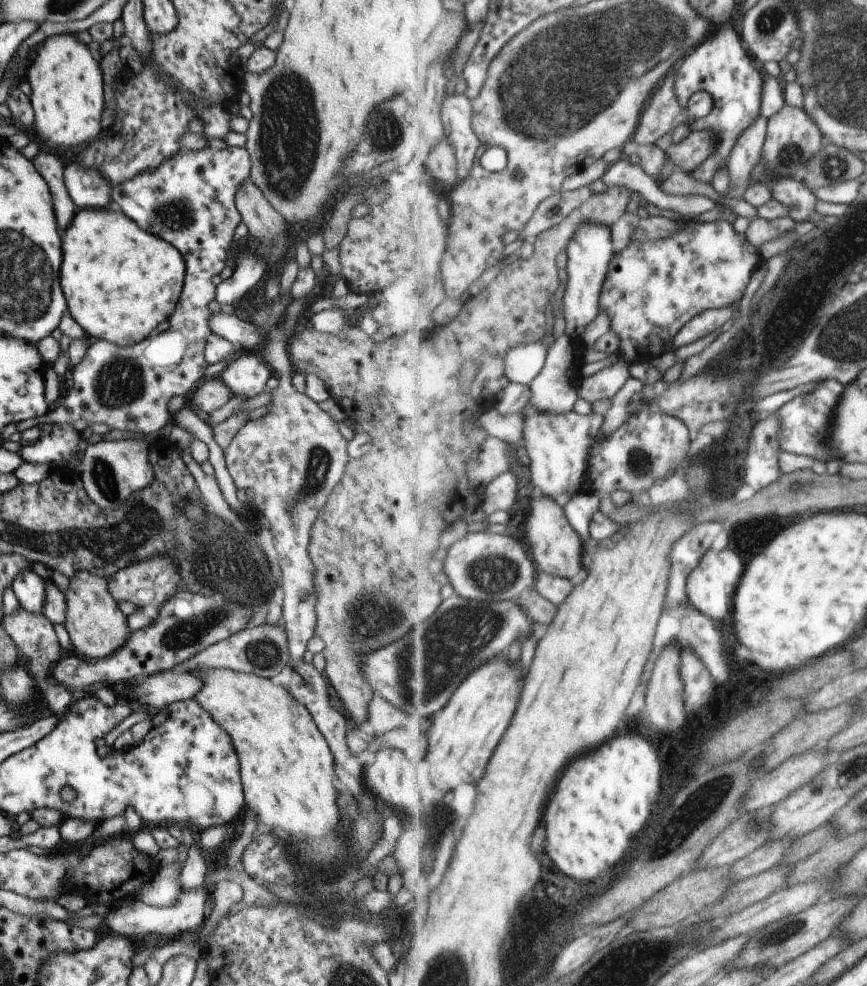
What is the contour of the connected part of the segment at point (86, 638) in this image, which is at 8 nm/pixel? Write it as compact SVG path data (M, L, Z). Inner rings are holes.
M76 570L64 591L64 628L70 638L75 654L87 660L95 660L116 651L131 632L126 625L125 616L108 593L107 579L87 570Z

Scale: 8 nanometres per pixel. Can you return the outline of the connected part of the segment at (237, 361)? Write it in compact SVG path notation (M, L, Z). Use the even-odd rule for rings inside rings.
M241 352L219 374L232 395L253 398L266 390L267 378L273 376L261 358L253 352Z

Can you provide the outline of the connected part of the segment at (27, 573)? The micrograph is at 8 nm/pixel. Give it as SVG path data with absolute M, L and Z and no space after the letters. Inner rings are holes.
M25 569L18 572L10 582L10 588L18 604L27 612L41 613L44 602L44 580L34 571Z

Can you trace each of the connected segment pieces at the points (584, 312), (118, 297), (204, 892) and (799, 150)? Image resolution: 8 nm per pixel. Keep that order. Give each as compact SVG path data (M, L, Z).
M601 223L581 225L576 230L576 236L569 241L566 250L567 262L567 288L563 298L563 308L566 318L566 332L574 339L585 332L585 328L597 318L600 310L600 296L608 277L609 265L616 252L613 250L611 227Z
M79 210L61 238L61 270L58 278L66 300L66 310L84 330L89 340L127 346L146 339L151 330L167 319L182 291L184 262L179 251L162 238L145 234L129 218L115 210Z
M202 884L197 890L185 892L182 889L181 896L168 907L152 907L143 904L141 901L132 901L126 906L116 905L104 915L104 925L109 928L109 933L127 937L134 940L145 936L145 934L161 934L161 936L170 936L172 939L177 938L185 930L198 930L203 920L203 910L205 910L205 900L210 896L210 887Z
M791 104L776 112L768 121L768 131L764 154L768 174L776 177L801 177L802 169L821 150L822 130L805 108Z

